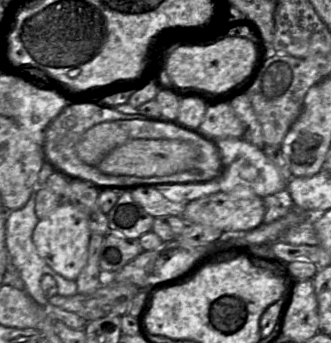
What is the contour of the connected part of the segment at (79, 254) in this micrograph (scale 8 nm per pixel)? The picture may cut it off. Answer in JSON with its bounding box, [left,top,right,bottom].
[32,202,91,281]

